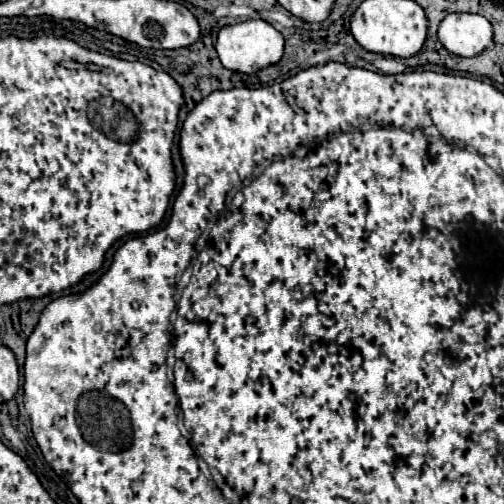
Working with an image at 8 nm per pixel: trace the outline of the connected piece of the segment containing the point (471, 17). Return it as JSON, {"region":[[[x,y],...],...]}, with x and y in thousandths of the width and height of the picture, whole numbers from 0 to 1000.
{"region":[[[903,24],[875,40],[867,71],[895,107],[938,115],[978,83],[978,52],[954,28]]]}

